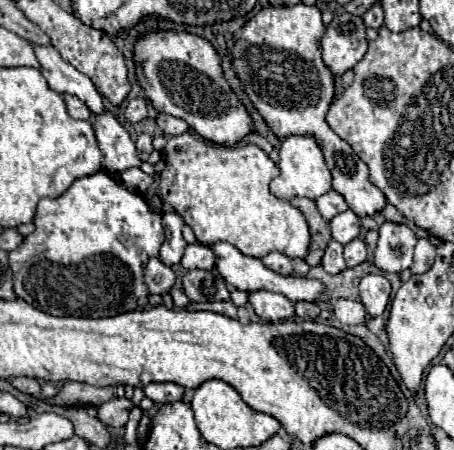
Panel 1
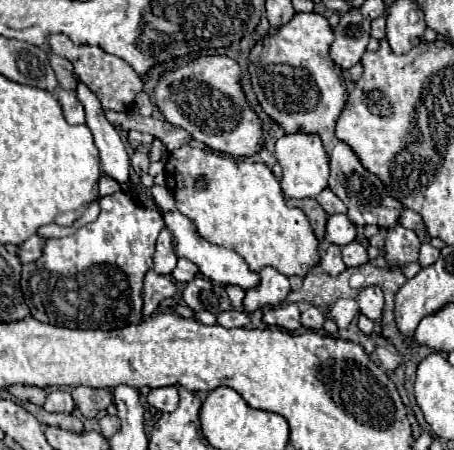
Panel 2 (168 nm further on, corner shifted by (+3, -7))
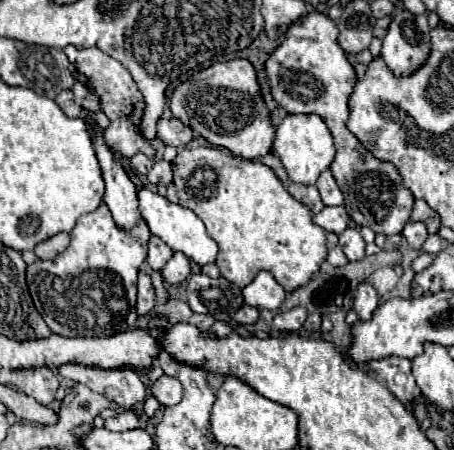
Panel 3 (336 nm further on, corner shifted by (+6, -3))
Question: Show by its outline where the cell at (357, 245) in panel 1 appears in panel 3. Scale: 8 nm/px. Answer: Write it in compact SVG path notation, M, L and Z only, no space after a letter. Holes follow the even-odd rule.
M346 229L340 233L340 247L344 249L344 255L348 257L348 261L364 259L364 245L366 243L364 243L360 231Z

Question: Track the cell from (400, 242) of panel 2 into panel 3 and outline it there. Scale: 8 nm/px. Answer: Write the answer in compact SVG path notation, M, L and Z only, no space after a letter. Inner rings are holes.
M406 223L406 227L402 229L402 237L406 239L408 247L412 247L412 249L418 251L422 247L424 239L428 237L426 225L424 223Z

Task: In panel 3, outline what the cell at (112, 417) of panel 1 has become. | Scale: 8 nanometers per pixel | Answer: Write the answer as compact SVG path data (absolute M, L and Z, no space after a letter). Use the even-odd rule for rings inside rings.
M120 411L116 417L110 417L104 421L104 427L108 431L130 431L140 425L138 415L134 411Z

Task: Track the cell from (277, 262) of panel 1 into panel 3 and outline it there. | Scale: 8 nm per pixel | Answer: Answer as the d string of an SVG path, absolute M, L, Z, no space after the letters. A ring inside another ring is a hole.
M260 271L250 285L242 289L244 303L256 309L278 309L286 297L284 287L274 279L270 271Z

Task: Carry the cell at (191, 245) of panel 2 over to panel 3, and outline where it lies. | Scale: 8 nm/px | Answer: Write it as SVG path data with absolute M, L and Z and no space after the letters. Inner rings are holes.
M140 189L138 191L138 199L140 199L140 213L146 219L152 235L160 237L172 251L180 251L184 253L190 261L194 261L196 265L210 265L216 263L216 255L218 255L218 243L208 237L204 223L198 219L196 213L192 213L190 209L184 209L182 205L170 203L166 197L152 193L150 189Z

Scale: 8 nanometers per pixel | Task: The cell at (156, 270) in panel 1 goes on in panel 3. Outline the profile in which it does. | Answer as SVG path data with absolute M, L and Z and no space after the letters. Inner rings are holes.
M140 273L138 275L138 305L136 305L138 315L146 315L154 307L154 303L156 303L156 295L154 295L150 275Z

